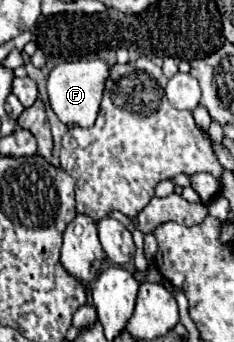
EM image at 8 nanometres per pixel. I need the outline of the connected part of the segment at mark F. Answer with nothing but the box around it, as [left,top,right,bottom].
[48,59,110,127]

